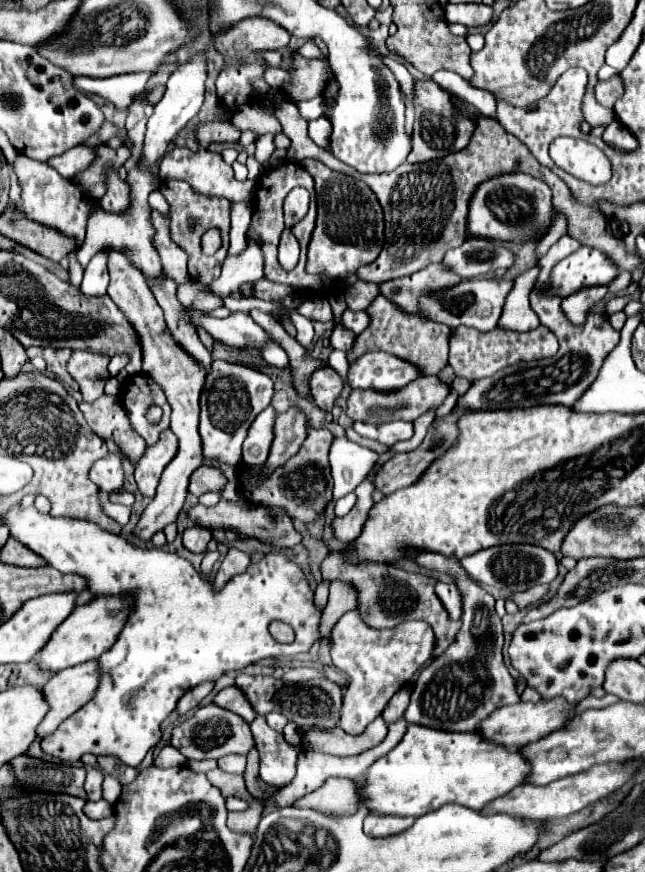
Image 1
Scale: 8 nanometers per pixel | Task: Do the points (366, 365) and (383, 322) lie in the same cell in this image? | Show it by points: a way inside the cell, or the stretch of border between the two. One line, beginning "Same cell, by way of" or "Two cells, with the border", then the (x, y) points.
Two cells, with the border (350, 364), (353, 360), (359, 359), (367, 352), (383, 351), (408, 361), (408, 363), (413, 363), (423, 373), (423, 376)

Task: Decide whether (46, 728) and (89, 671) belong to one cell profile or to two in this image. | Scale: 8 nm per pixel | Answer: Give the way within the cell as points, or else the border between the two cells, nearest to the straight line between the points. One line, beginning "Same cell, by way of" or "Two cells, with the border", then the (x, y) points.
Same cell, by way of (77, 672)

